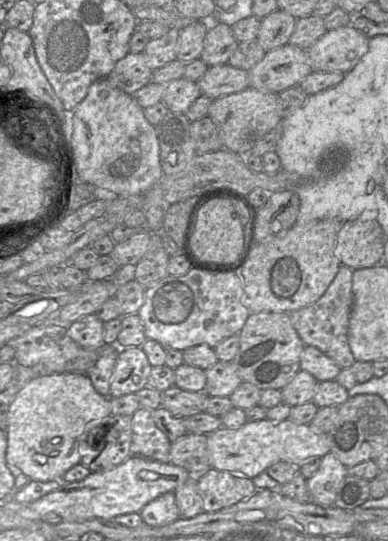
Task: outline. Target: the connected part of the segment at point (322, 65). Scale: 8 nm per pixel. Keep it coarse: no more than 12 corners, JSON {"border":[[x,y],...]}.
{"border":[[351,25],[307,48],[313,71],[353,69],[370,37]]}

